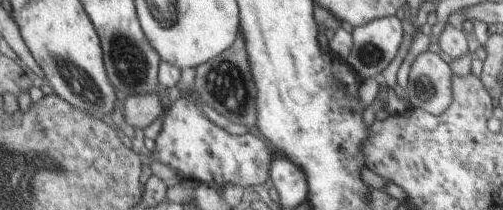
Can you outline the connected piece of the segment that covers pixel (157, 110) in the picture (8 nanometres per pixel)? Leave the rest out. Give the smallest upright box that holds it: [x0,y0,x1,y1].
[123,92,166,130]

